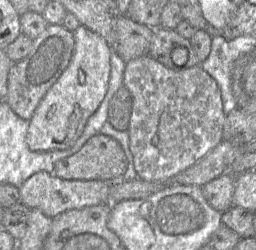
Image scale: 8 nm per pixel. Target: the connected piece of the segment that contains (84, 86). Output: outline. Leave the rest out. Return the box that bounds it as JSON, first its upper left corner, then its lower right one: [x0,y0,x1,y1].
[27,24,112,151]

